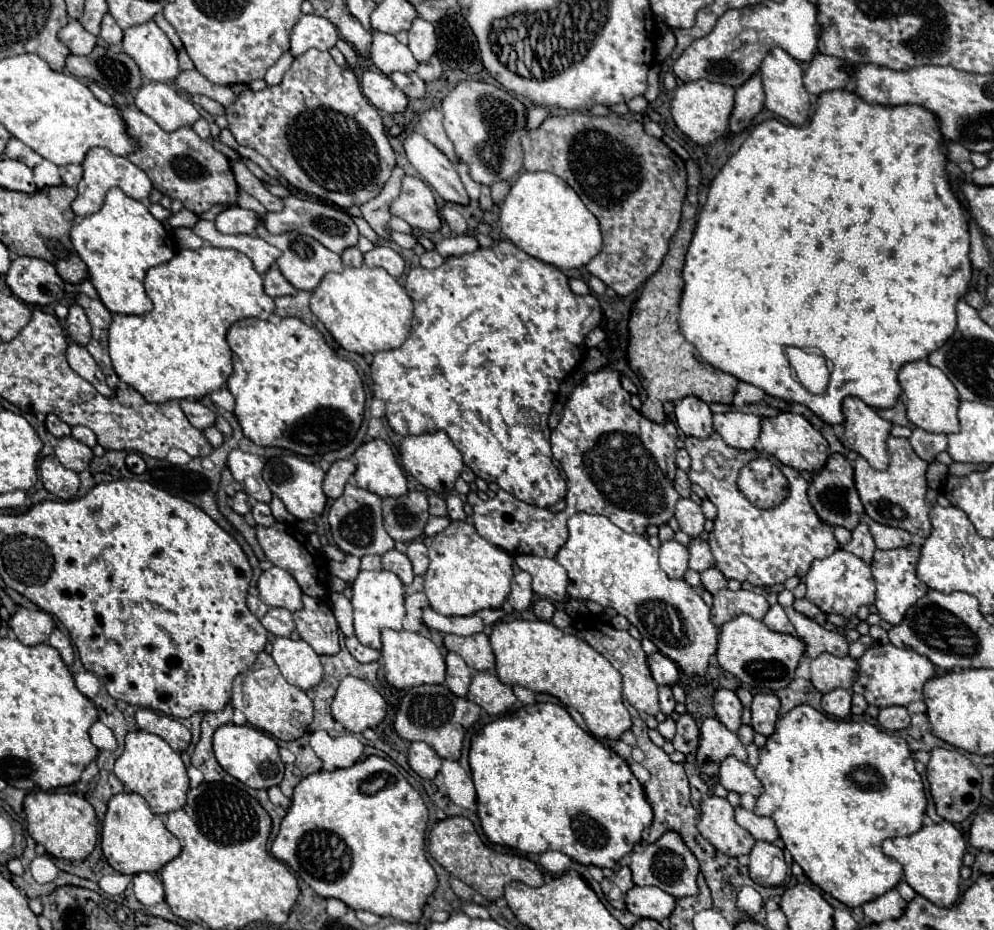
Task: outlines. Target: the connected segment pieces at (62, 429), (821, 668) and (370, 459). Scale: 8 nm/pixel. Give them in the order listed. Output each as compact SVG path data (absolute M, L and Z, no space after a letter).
M48 415L46 417L46 429L54 435L54 437L64 437L64 435L70 435L70 425L66 425L64 421L60 421L56 415Z
M822 653L810 661L810 673L810 681L820 693L828 693L836 687L850 689L858 673L858 661L852 657L834 657L830 653Z
M372 439L360 445L354 453L358 487L380 497L402 497L408 493L408 481L398 465L392 449L382 439Z

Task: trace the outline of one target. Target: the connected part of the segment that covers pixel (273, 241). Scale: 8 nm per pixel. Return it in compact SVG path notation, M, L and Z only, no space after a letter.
M258 225L258 227L256 227L256 233L258 233L258 237L262 237L264 241L268 241L270 245L276 245L276 247L282 251L282 255L280 255L280 259L278 259L276 263L278 263L282 275L284 275L296 289L312 291L312 289L316 289L316 285L322 281L322 277L324 277L326 273L330 273L330 271L342 271L342 269L344 269L340 255L334 253L334 251L330 251L330 249L326 249L322 243L318 243L318 241L316 241L314 237L310 237L310 235L304 235L304 233L298 233L298 231L288 231L288 233L284 233L284 235L270 235L264 225Z

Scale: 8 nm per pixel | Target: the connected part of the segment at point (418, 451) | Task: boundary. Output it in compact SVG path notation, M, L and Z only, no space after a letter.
M444 431L404 437L402 447L400 447L400 455L402 455L402 467L412 477L416 477L418 483L422 483L426 489L436 491L440 495L448 495L454 491L454 483L460 477L462 467L464 467L460 451L452 445L452 441L448 439L448 435Z

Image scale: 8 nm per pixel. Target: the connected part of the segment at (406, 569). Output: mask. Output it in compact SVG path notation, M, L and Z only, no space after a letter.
M390 549L390 551L386 551L386 553L382 555L382 567L384 567L386 571L396 573L396 575L402 579L404 585L410 585L412 579L414 579L410 559L408 559L404 553L396 551L396 549Z

